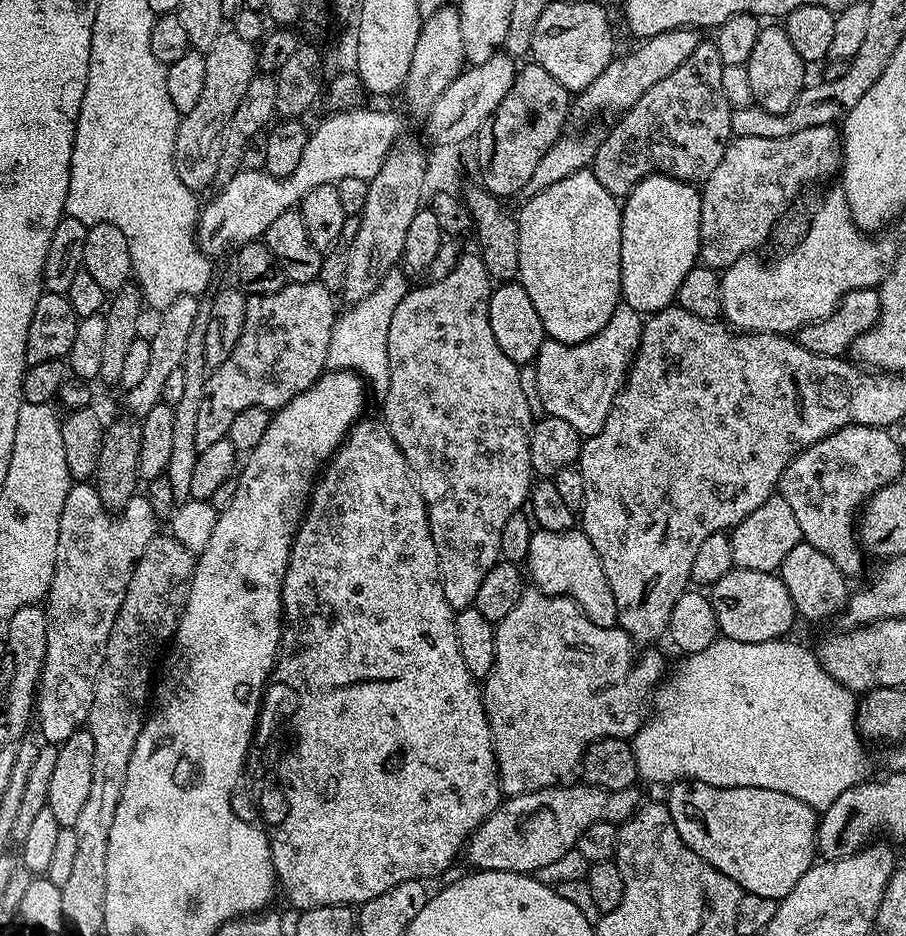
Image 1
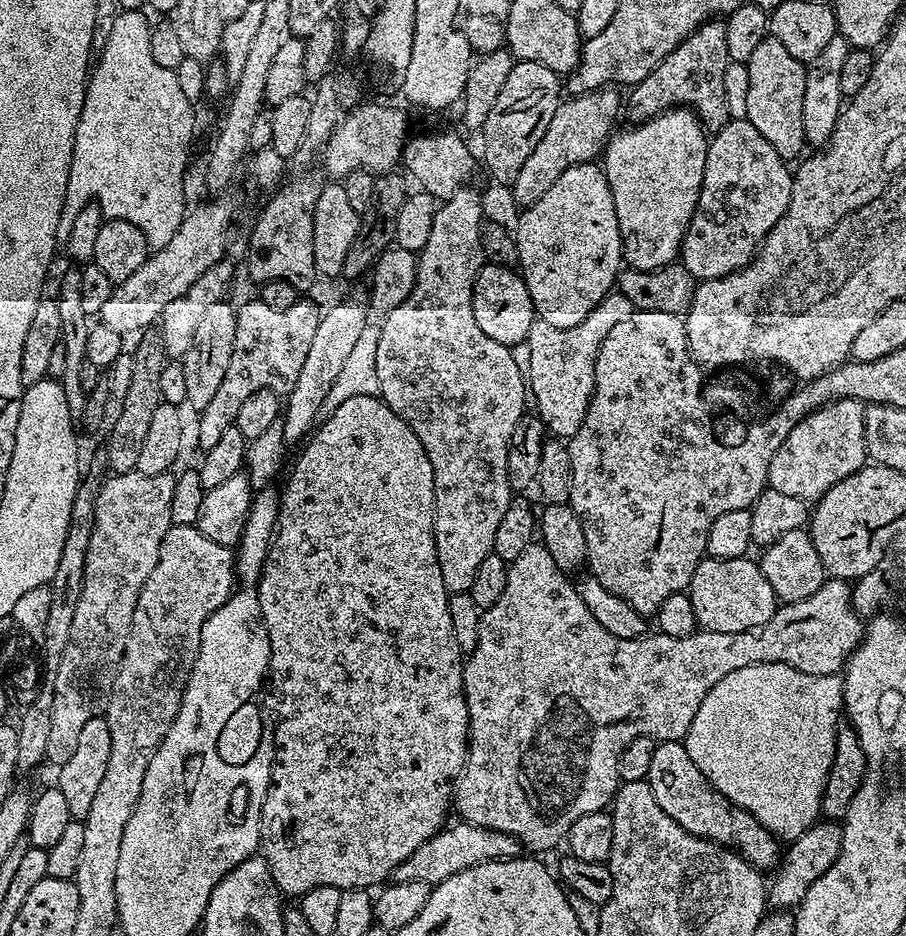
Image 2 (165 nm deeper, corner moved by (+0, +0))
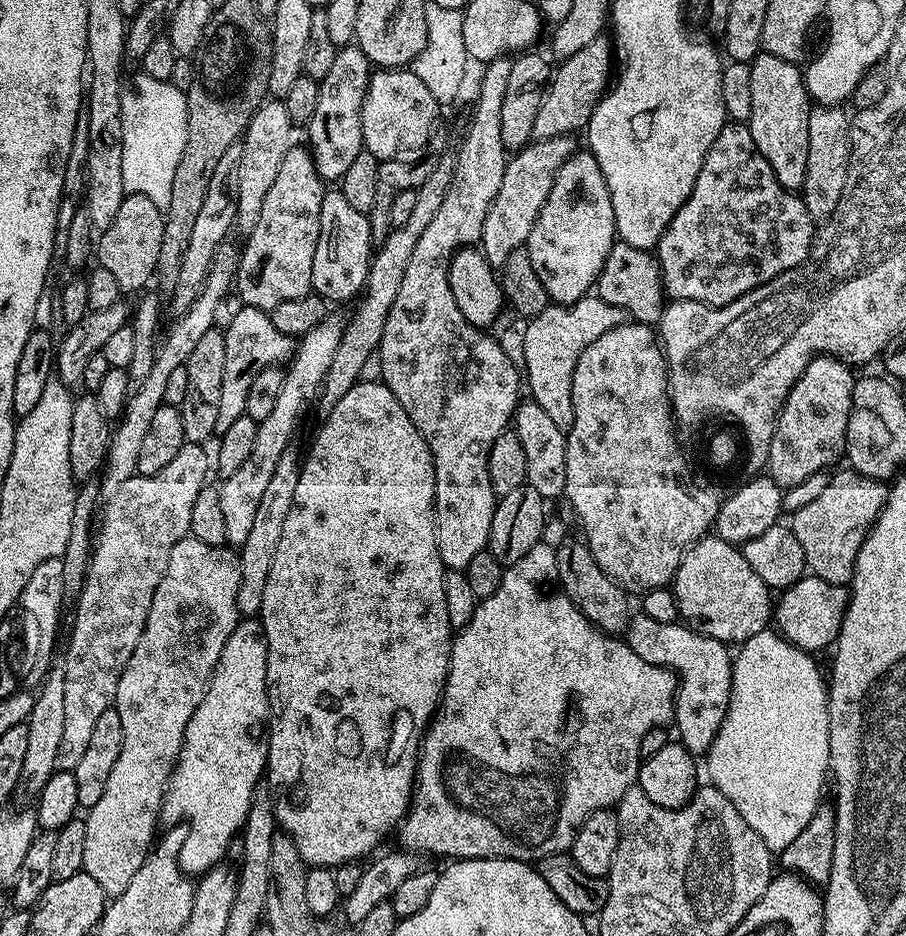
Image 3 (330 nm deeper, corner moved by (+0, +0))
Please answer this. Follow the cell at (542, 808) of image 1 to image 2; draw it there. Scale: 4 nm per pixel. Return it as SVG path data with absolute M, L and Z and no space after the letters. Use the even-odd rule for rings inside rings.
M456 822L456 825L445 826L440 829L434 838L430 838L406 858L392 871L391 879L395 882L426 882L430 885L438 885L446 882L446 878L454 878L467 868L473 868L479 864L485 864L491 860L510 860L519 857L522 852L522 845L510 834L492 832L482 826Z

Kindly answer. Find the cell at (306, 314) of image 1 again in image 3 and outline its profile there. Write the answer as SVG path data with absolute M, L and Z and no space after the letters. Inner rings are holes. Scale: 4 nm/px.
M247 306L237 307L228 328L223 329L226 342L226 366L222 369L222 395L218 401L217 433L230 430L233 422L238 422L246 410L246 393L250 390L250 382L254 382L257 374L262 374L275 364L283 365L291 360L294 351L293 337L282 334L282 330L274 327L271 315L261 308Z

